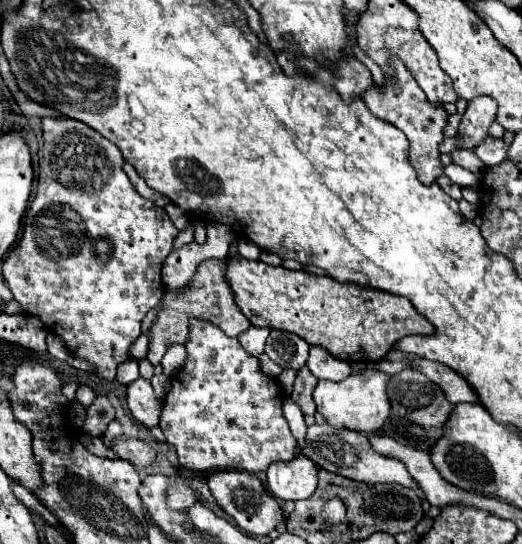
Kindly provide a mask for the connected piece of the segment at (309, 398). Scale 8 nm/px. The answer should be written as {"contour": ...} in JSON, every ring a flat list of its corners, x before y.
{"contour":[[301,367,297,371,297,379,293,385,291,399,301,407,305,415,315,413,315,403,313,403,313,389,317,385,317,377,309,371,309,367]]}

